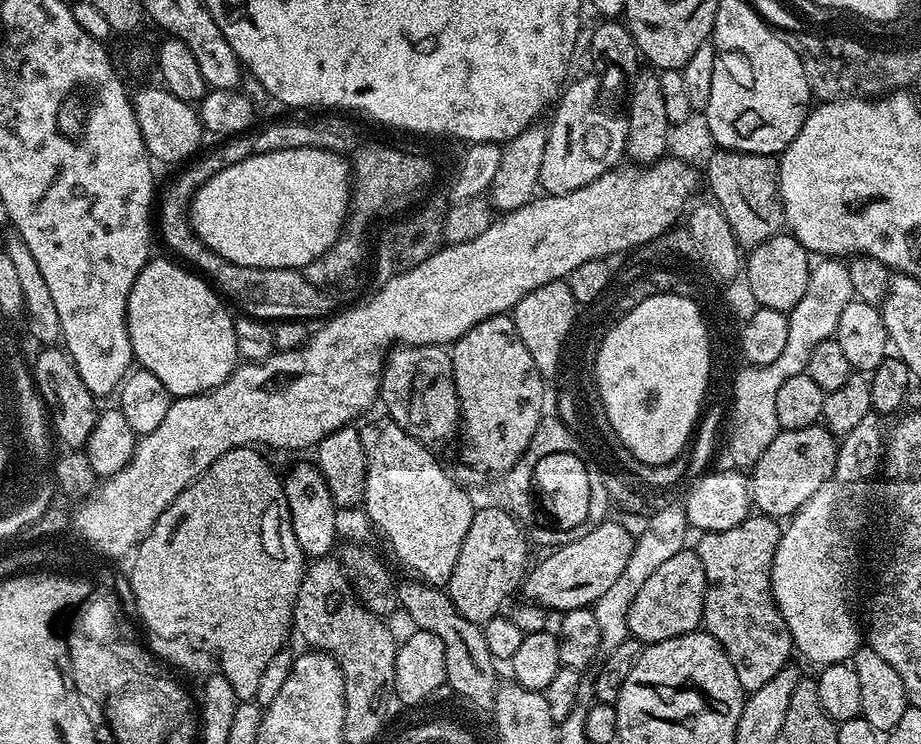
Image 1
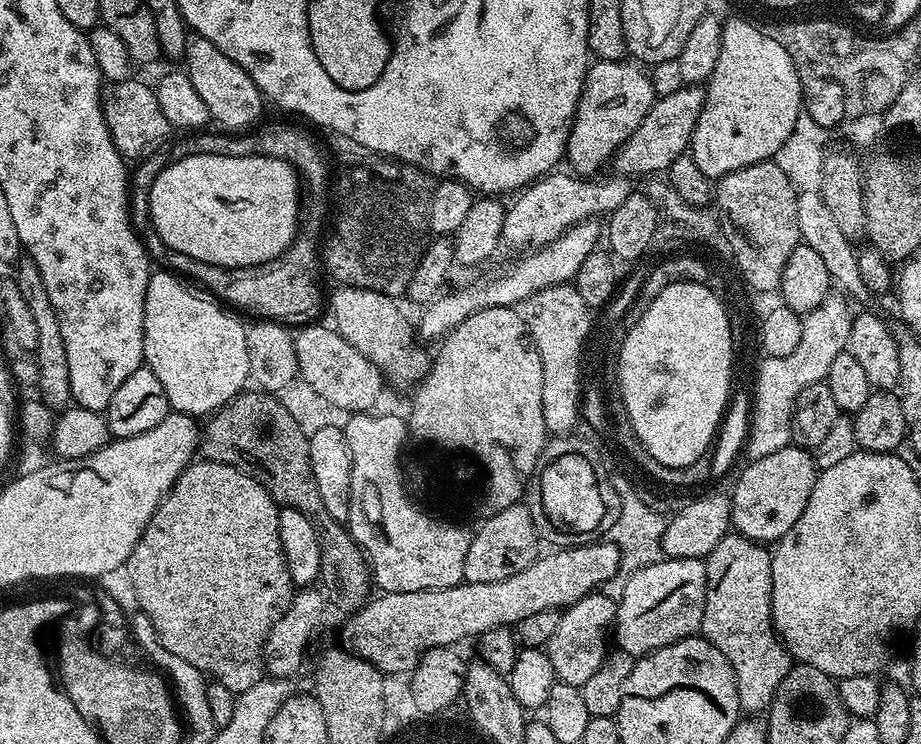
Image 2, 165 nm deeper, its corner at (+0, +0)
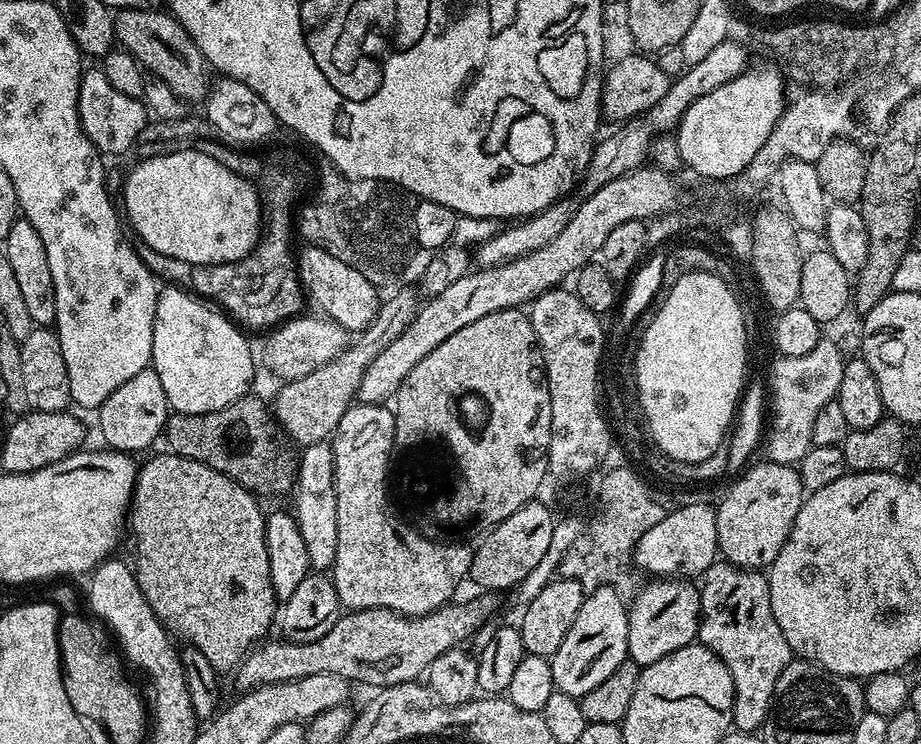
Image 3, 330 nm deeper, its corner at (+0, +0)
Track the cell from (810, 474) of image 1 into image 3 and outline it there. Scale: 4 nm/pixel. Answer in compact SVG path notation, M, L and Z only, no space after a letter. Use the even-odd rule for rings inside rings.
M775 464L772 468L756 468L756 472L752 472L752 476L747 476L747 478L740 474L735 479L736 492L732 492L728 500L724 500L724 508L716 511L716 525L718 526L716 546L719 555L727 563L739 568L767 569L768 565L774 562L774 558L778 558L778 550L782 550L794 526L794 518L798 518L798 510L804 505L806 493L802 486L802 478L793 465Z

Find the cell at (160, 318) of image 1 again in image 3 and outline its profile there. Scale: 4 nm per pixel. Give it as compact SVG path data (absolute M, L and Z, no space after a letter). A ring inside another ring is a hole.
M180 286L159 289L154 310L154 346L150 367L158 374L162 390L166 390L172 412L202 414L222 410L238 398L249 395L252 384L252 348L241 329L223 311Z

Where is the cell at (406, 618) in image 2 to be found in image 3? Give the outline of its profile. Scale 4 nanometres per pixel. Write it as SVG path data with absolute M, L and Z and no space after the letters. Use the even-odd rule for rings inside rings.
M449 602L427 612L425 616L400 616L385 608L370 610L348 610L314 642L294 642L283 638L268 638L245 656L240 667L235 669L236 684L240 690L260 688L263 684L277 684L298 678L310 678L310 674L338 674L349 682L370 683L373 689L390 687L391 684L419 681L428 668L446 650L463 645L482 624L482 615L472 604Z

